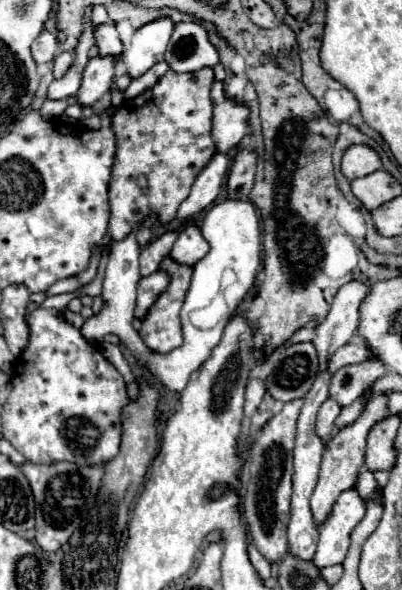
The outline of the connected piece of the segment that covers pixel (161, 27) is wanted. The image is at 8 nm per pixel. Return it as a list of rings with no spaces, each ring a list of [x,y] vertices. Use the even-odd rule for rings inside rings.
[[[161,18],[151,24],[145,24],[133,34],[133,40],[123,56],[127,74],[131,78],[143,76],[151,66],[155,66],[155,62],[163,60],[171,30],[173,22],[169,18]]]

